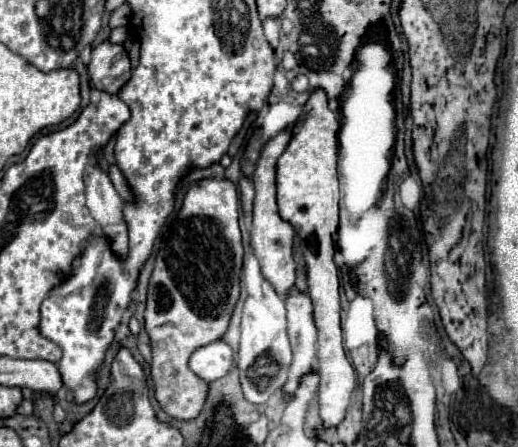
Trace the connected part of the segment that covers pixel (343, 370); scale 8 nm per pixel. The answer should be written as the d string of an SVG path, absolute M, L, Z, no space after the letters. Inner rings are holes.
M314 90L294 124L292 138L276 162L276 202L280 216L292 224L302 240L308 266L308 294L314 302L314 320L318 328L318 412L324 428L338 426L356 388L356 372L346 358L340 330L340 280L334 264L334 232L338 228L338 114L328 110L324 90Z

